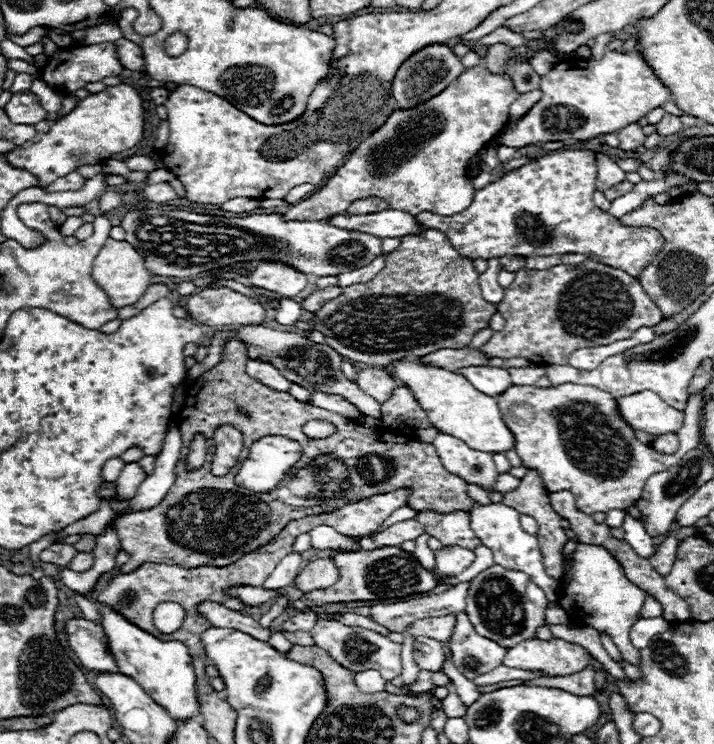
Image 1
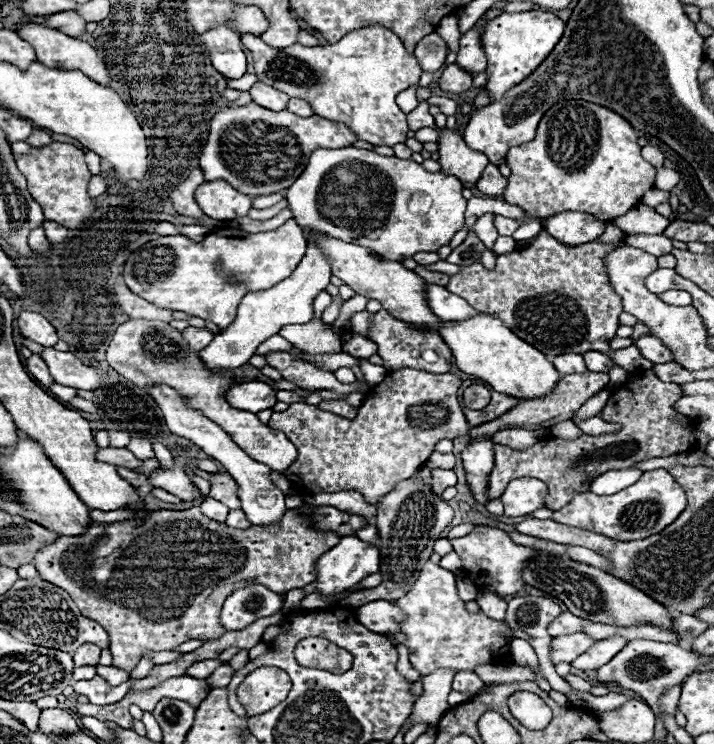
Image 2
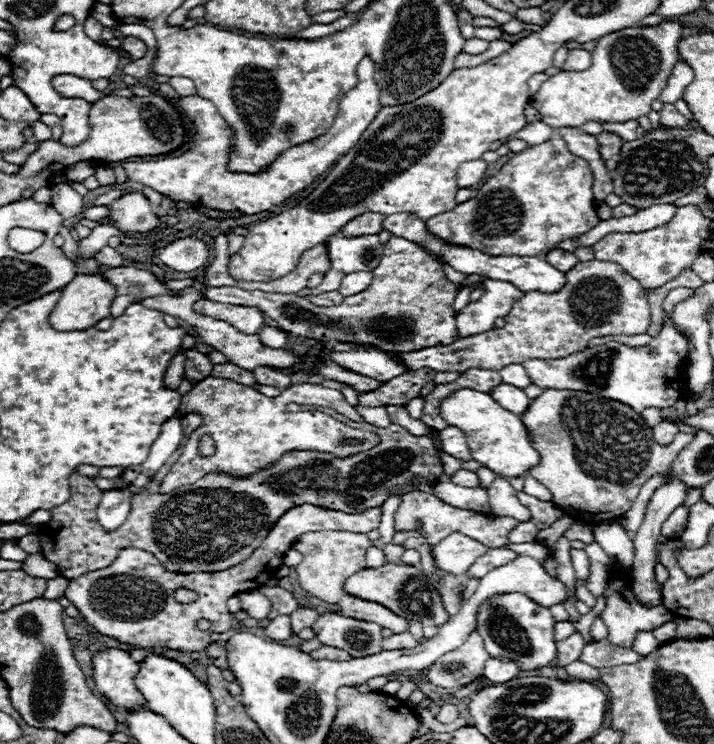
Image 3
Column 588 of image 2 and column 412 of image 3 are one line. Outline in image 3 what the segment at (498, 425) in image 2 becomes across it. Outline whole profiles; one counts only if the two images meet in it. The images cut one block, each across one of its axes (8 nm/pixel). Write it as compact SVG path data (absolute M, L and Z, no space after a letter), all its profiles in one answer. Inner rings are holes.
M420 368L414 372L404 372L388 382L384 382L380 388L372 392L364 392L358 396L358 404L364 406L388 406L388 404L398 404L406 406L412 398L416 398L426 382L434 378L436 372L430 368Z

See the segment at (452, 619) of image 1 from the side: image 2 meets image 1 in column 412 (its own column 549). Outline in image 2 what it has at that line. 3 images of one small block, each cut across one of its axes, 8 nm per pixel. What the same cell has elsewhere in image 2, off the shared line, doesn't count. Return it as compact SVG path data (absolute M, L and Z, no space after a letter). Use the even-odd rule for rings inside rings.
M562 612L556 620L548 624L548 634L550 636L560 636L560 634L574 634L582 630L582 620L570 612Z

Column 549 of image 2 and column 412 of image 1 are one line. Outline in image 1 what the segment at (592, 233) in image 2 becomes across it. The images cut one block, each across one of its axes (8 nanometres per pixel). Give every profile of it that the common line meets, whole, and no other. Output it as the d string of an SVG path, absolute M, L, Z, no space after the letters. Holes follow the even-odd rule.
M382 210L374 214L336 214L328 218L330 224L336 224L338 228L352 228L358 232L368 232L378 238L402 238L408 234L416 234L422 230L422 226L416 222L416 218L402 210Z

